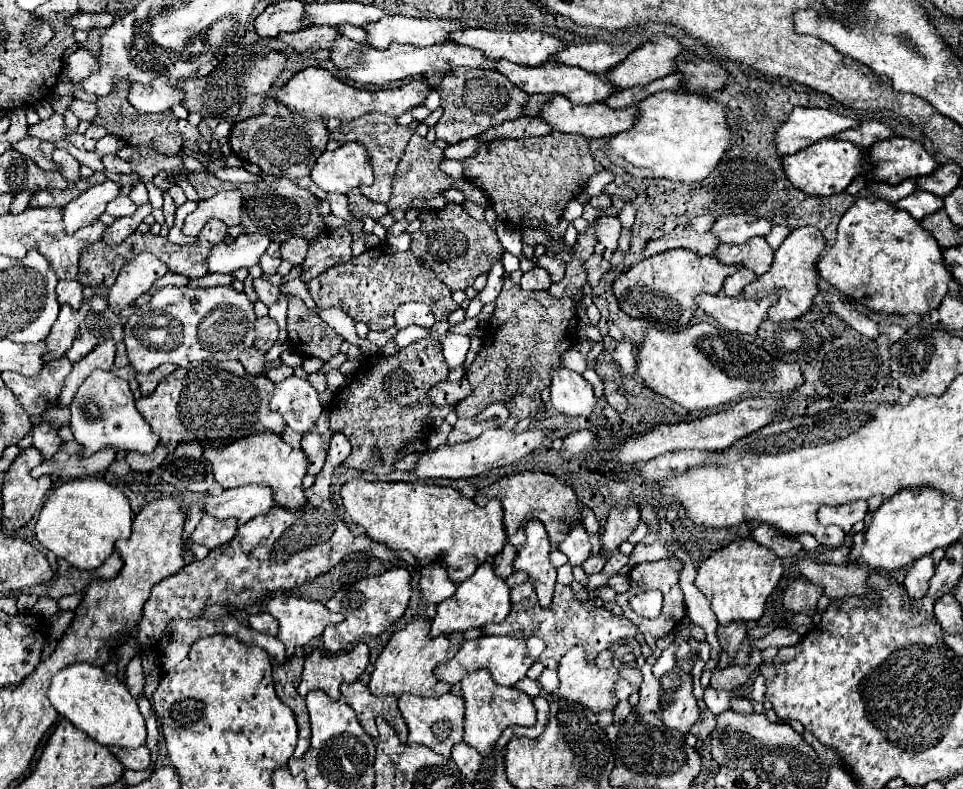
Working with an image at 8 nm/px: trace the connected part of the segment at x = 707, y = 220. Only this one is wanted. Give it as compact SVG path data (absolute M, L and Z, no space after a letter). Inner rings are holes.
M705 214L705 216L697 216L693 220L689 220L687 226L691 226L697 232L707 232L709 230L709 224L713 224L713 222L715 222L715 216Z

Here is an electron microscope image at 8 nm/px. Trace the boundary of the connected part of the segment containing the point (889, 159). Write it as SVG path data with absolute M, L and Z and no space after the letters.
M897 136L873 144L867 152L869 160L877 164L873 172L865 172L865 178L873 182L899 184L907 178L927 176L939 166L935 158L927 154L923 144Z

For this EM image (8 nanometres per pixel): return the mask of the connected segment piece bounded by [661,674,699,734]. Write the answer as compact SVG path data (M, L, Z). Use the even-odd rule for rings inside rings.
M687 674L681 678L677 690L673 692L671 702L661 712L661 720L669 728L679 730L681 734L687 734L689 728L699 720L697 700L695 700L691 688L693 688L693 676Z

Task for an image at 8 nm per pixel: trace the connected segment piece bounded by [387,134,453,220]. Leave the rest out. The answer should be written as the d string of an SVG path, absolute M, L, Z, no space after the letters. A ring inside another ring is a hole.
M413 134L399 164L397 164L397 170L395 170L395 178L393 178L393 192L391 192L391 198L387 202L387 208L389 208L389 214L395 218L395 220L403 220L403 214L405 214L405 206L411 202L411 200L423 200L423 198L435 198L439 194L443 194L445 190L449 190L453 186L453 180L451 176L443 174L439 170L439 162L443 160L443 150L437 148L433 142L427 142L427 138L419 136L419 134Z

